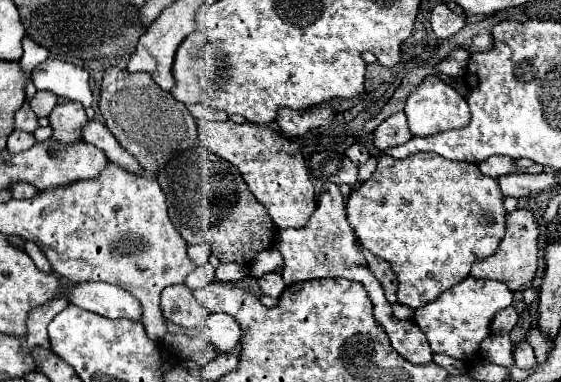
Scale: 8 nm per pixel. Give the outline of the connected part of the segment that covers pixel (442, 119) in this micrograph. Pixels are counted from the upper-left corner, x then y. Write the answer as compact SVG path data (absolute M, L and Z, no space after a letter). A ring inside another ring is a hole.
M435 75L425 77L421 85L417 85L417 89L409 95L405 103L405 113L407 113L409 129L413 135L433 135L447 129L463 129L471 121L467 101Z

